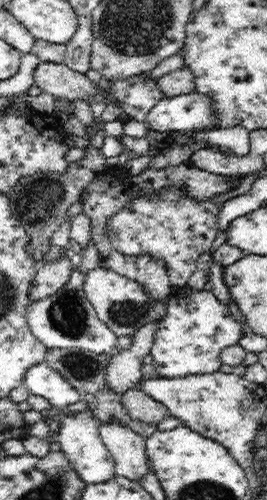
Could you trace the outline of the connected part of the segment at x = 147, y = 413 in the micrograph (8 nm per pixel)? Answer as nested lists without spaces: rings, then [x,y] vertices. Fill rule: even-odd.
[[[130,389],[121,396],[123,408],[134,420],[158,425],[166,416],[169,416],[169,411],[164,404],[147,396],[139,389]]]

